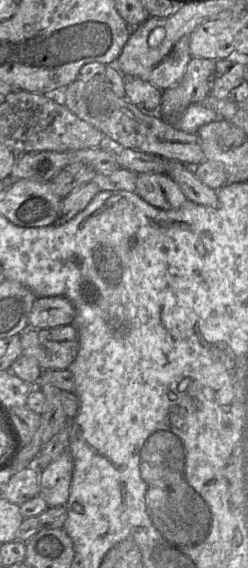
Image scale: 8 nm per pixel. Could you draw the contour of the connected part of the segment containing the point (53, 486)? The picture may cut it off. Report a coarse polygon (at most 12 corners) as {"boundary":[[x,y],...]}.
{"boundary":[[63,452],[39,471],[39,495],[65,506],[73,461]]}

